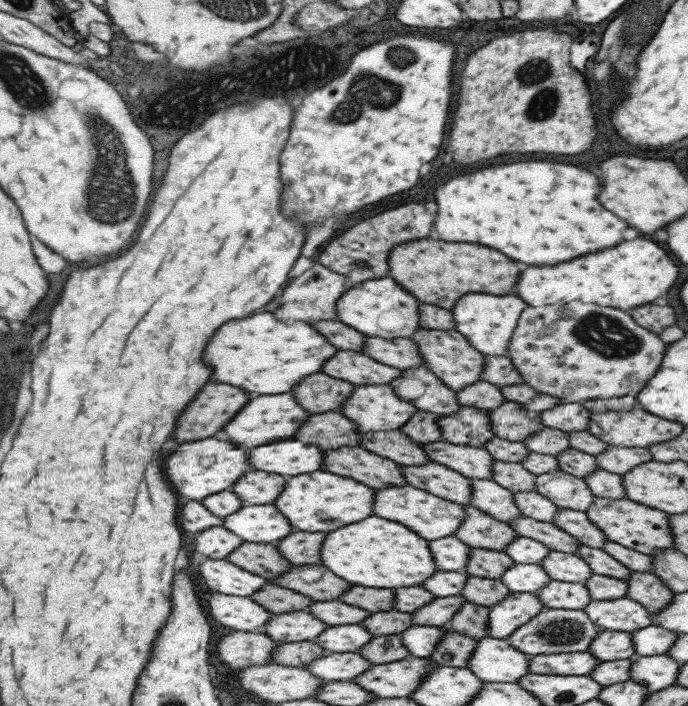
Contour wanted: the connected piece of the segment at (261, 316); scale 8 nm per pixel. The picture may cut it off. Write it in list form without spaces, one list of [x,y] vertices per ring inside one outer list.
[[[267,311],[252,314],[223,324],[203,350],[203,360],[213,368],[213,382],[239,386],[255,394],[281,394],[297,386],[301,378],[319,372],[321,364],[338,351],[309,324],[283,324]]]

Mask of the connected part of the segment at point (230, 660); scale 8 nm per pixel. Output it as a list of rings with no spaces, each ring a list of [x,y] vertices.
[[[232,630],[221,637],[217,644],[219,660],[233,666],[261,666],[269,664],[278,642],[273,642],[265,633]]]

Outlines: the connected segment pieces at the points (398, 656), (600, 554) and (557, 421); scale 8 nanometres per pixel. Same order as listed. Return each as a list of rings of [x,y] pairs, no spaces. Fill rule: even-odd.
[[[395,634],[372,637],[369,642],[360,646],[357,653],[372,665],[395,662],[411,656],[399,636]]]
[[[579,546],[575,554],[585,561],[585,564],[591,569],[592,574],[607,576],[617,580],[625,581],[629,579],[631,571],[619,564],[612,556],[609,556],[602,548],[591,548]]]
[[[562,403],[541,411],[540,421],[547,428],[555,428],[563,432],[579,432],[588,430],[590,412],[581,403]]]

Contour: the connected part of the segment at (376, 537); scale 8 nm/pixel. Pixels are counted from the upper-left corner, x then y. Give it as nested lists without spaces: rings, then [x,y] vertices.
[[[371,515],[349,526],[329,532],[321,544],[321,564],[339,578],[371,588],[415,586],[435,571],[427,541],[398,522]]]

